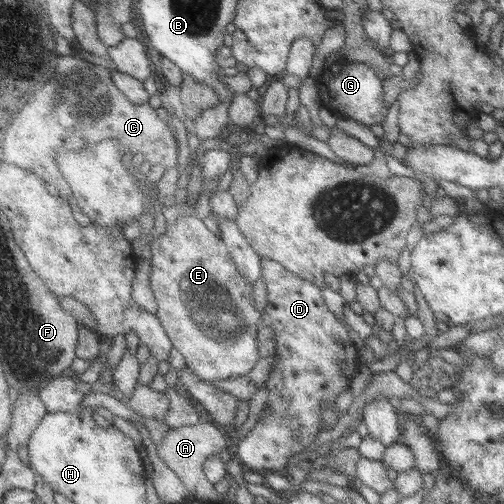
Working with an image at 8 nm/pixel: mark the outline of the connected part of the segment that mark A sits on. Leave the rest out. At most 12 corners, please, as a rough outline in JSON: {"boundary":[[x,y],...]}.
{"boundary":[[212,422],[168,429],[156,457],[192,498],[218,500],[209,455],[231,449]]}

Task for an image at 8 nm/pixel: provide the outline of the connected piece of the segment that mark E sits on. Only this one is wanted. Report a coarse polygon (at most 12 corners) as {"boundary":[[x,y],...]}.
{"boundary":[[189,210],[151,241],[154,316],[186,368],[247,375],[252,285]]}

